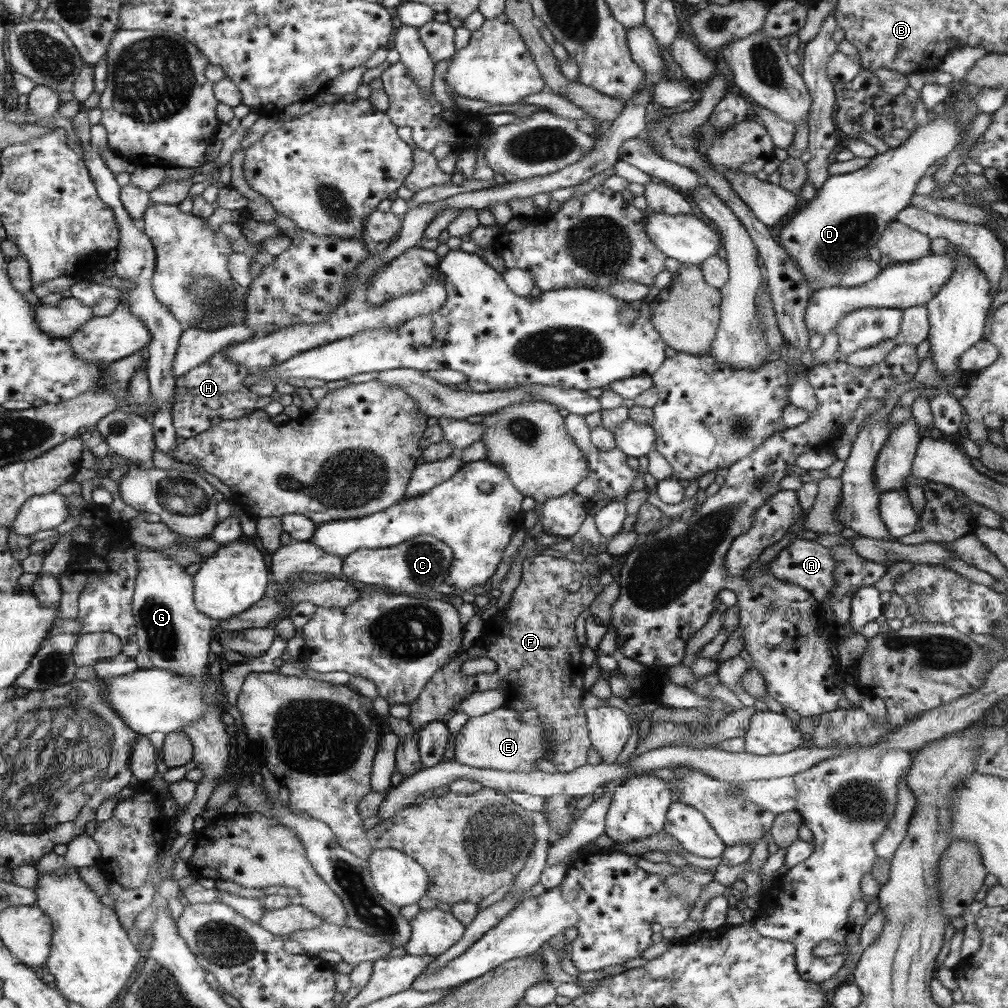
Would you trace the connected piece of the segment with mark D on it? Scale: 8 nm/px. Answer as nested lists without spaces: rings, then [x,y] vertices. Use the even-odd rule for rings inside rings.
[[[943,104],[937,113],[930,114],[928,124],[912,131],[910,139],[902,146],[891,148],[884,154],[877,154],[860,170],[848,174],[830,175],[816,191],[816,196],[804,202],[800,211],[779,230],[779,245],[783,246],[789,256],[796,261],[807,282],[821,280],[823,286],[836,287],[839,276],[846,272],[846,266],[857,258],[869,258],[868,248],[877,246],[878,239],[886,226],[894,222],[896,215],[911,204],[918,181],[924,176],[926,169],[939,158],[945,158],[958,141],[960,141],[958,121]]]

